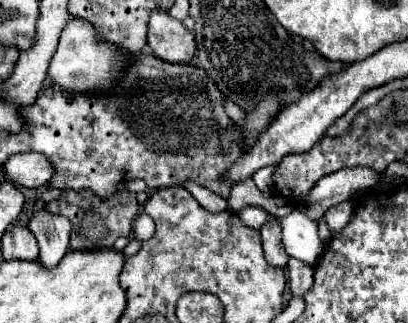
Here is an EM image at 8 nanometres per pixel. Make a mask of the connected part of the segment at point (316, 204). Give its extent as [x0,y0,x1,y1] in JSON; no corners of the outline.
[303,168,377,220]

